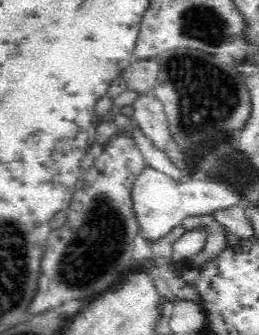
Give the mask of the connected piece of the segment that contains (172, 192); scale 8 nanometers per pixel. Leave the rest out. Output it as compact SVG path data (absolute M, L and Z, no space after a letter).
M146 166L141 175L137 176L133 184L132 199L140 234L149 244L163 239L189 215L209 215L242 204L239 186L231 186L223 179L195 177L177 182L150 166Z

